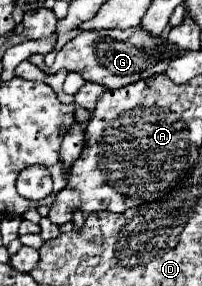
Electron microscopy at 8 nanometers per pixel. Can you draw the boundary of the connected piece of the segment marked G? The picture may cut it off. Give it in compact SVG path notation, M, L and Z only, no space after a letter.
M141 25L137 27L129 27L125 31L121 29L107 29L107 31L83 31L79 33L75 39L71 39L55 57L55 63L49 67L49 71L57 73L59 69L67 69L67 71L77 71L85 81L89 83L99 83L107 89L119 89L125 85L131 85L135 81L141 79L149 79L151 75L159 75L165 73L165 67L169 63L169 59L173 59L173 55L183 55L185 51L173 47L173 43L161 43L161 37L153 39L153 35L145 35L145 29Z

